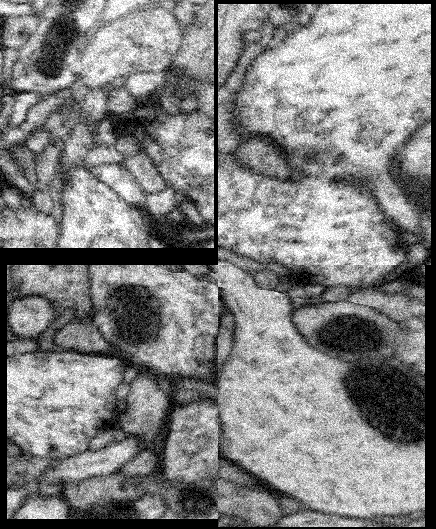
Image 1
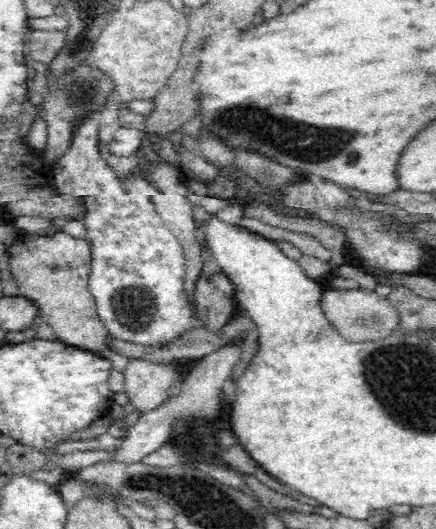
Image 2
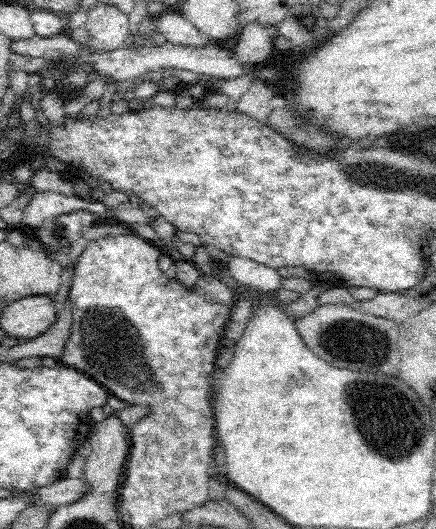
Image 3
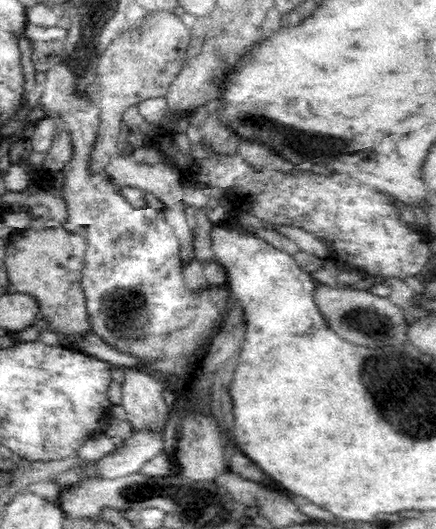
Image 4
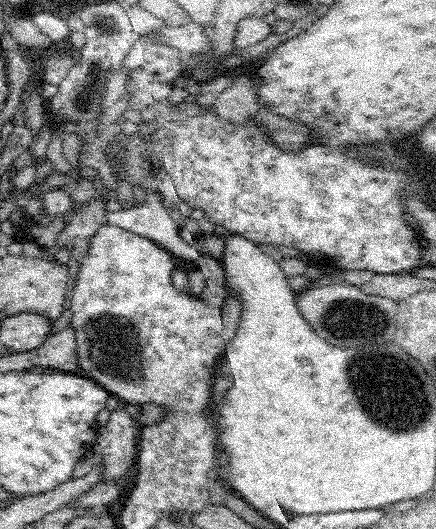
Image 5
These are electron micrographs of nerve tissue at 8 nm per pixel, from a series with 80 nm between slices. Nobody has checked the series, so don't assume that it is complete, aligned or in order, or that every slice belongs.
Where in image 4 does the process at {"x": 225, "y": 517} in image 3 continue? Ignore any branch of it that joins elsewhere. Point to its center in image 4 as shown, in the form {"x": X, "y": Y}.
{"x": 275, "y": 507}

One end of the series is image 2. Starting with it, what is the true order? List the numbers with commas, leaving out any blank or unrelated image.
2, 4, 1, 5, 3

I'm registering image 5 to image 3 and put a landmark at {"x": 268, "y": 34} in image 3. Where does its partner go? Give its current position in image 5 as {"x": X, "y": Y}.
{"x": 261, "y": 24}

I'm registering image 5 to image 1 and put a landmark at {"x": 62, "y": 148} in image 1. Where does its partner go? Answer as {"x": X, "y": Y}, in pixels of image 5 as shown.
{"x": 88, "y": 190}

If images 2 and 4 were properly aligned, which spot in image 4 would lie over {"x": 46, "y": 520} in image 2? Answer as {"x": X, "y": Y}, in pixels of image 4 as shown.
{"x": 47, "y": 522}

